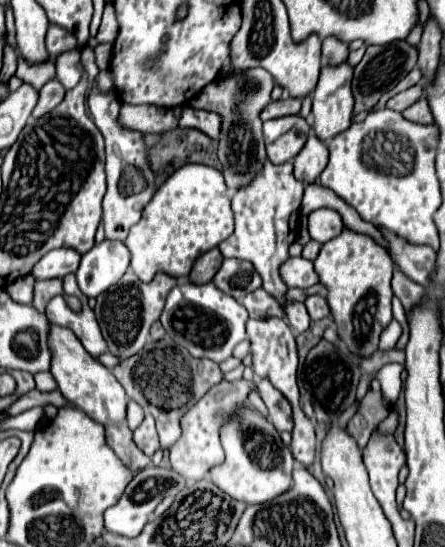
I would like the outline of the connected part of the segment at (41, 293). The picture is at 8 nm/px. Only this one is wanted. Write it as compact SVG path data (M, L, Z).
M56 278L56 280L40 280L40 282L34 284L34 300L32 300L32 306L40 314L44 314L46 304L50 302L50 298L56 296L56 294L60 294L60 284L62 284L60 278Z

